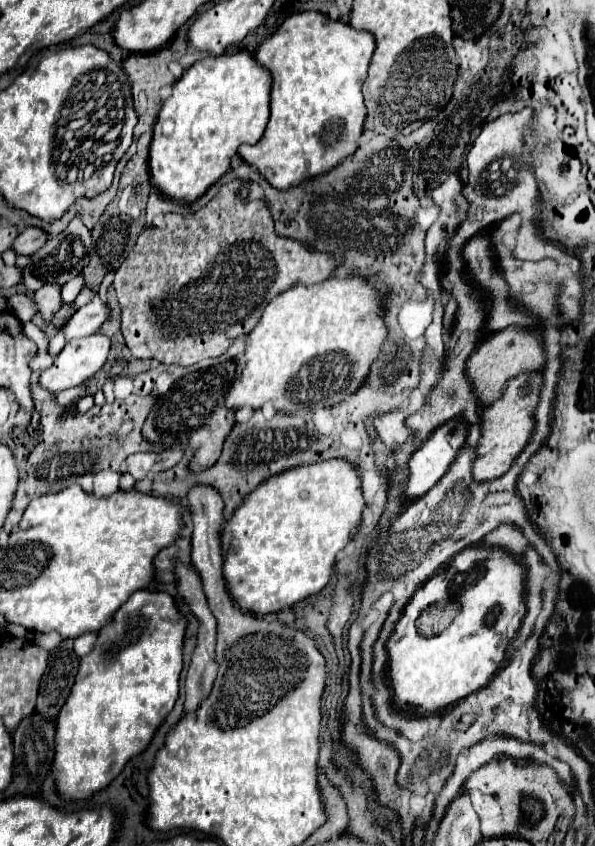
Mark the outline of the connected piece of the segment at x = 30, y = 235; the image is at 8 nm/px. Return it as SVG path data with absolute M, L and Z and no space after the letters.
M25 228L13 242L13 252L17 256L29 256L33 250L39 250L45 244L47 236L39 228Z

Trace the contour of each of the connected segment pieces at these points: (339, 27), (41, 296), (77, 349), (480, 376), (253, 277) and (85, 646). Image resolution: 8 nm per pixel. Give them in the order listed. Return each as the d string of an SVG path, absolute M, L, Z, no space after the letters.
M321 12L289 14L255 50L257 64L271 74L271 118L263 138L253 146L239 146L239 156L279 190L323 174L351 156L367 116L361 84L373 50L371 32L355 30Z
M45 284L45 286L41 286L39 290L33 292L33 300L39 308L41 318L45 320L45 324L41 328L47 334L47 338L51 338L53 336L53 324L49 324L49 322L55 316L55 312L61 308L61 288Z
M93 334L77 338L65 344L53 364L41 372L39 386L49 392L61 392L75 388L91 378L107 360L109 338L103 334Z
M509 326L503 332L491 334L489 338L485 338L477 344L473 356L469 356L469 362L467 362L467 378L471 382L477 402L481 406L489 406L493 400L497 400L501 396L501 390L507 380L517 378L517 374L521 374L521 372L539 370L543 366L543 362L545 362L545 354L543 354L541 338L527 330Z
M239 180L223 184L217 196L199 212L189 216L167 214L163 230L153 226L145 228L125 262L115 272L113 288L121 304L121 330L127 348L135 358L155 358L161 364L177 366L193 366L205 358L219 358L237 338L247 336L257 324L263 306L273 300L269 292L273 284L277 284L273 290L275 296L297 282L311 286L329 278L341 262L339 256L311 252L301 242L281 238L273 228L267 204L263 200L245 202L239 196L241 186L243 182Z
M85 632L79 638L75 638L77 656L85 656L87 652L91 652L91 646L95 644L95 640L97 640L97 632Z

